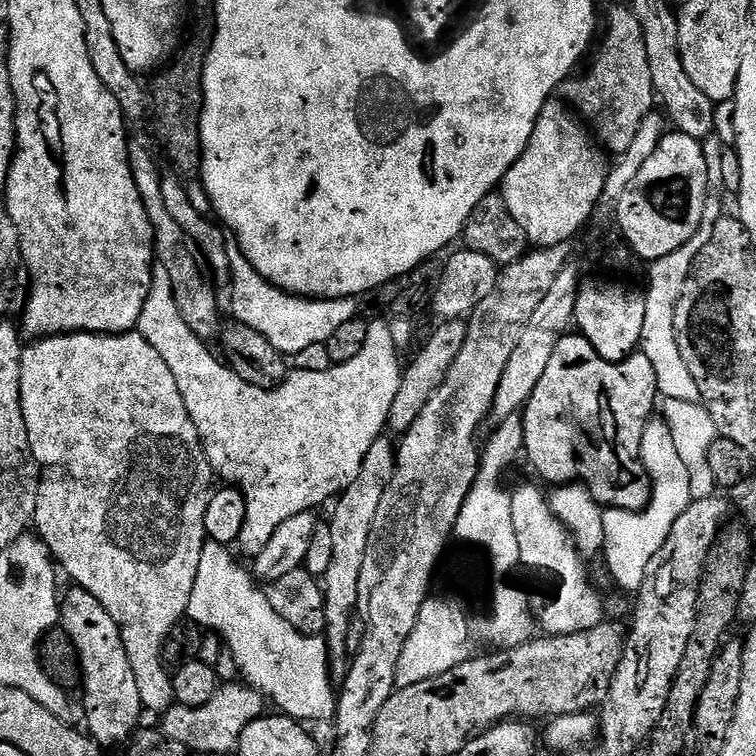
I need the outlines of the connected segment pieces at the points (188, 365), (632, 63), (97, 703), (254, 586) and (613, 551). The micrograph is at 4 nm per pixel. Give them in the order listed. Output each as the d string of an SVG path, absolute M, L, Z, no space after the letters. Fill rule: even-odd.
M146 310L140 315L138 331L141 336L146 338L146 342L150 342L150 346L154 346L154 350L158 350L158 354L162 354L162 362L166 362L166 366L170 366L170 374L174 374L174 382L178 382L178 390L182 390L182 402L186 402L190 422L194 422L194 426L198 430L198 438L202 442L204 453L210 462L213 473L219 479L221 476L224 479L221 481L225 485L235 486L244 494L246 522L242 526L240 540L249 554L266 550L266 542L270 542L270 538L274 538L274 530L278 530L278 526L282 526L282 522L286 522L286 518L294 518L294 514L319 509L319 504L326 503L328 499L331 501L333 497L348 488L350 482L354 482L354 478L358 478L358 470L362 470L362 458L366 454L366 450L370 450L370 446L374 446L374 442L381 439L383 432L380 431L385 431L388 428L390 406L394 406L394 394L398 394L398 386L402 379L401 353L394 342L392 326L387 319L384 321L384 318L376 318L371 321L362 352L356 358L351 359L350 362L337 364L325 372L297 372L292 370L288 373L288 379L283 380L277 388L259 388L258 386L250 386L245 380L238 378L238 374L233 372L217 353L216 357L208 349L209 345L200 340L198 334L194 334L194 330L190 330L190 326L186 326L186 322L182 322L182 314L178 314L175 310L168 310L168 312L152 311Z
M631 7L616 8L609 14L608 33L604 36L604 45L592 69L581 80L576 79L565 80L558 89L559 95L587 121L603 151L608 154L613 152L613 157L619 158L626 150L630 150L630 142L634 142L638 126L654 108L650 58L646 58L646 38Z
M75 586L69 589L60 601L59 627L64 629L70 642L74 642L80 659L87 735L105 750L111 750L115 744L127 745L141 723L140 712L143 713L145 707L142 698L138 698L138 681L134 679L134 670L130 670L130 658L126 658L120 628L94 594Z
M213 540L205 543L202 562L198 562L198 578L194 578L194 590L190 590L186 613L187 619L200 625L201 629L209 633L217 632L232 655L220 656L214 660L216 675L224 682L236 682L243 677L271 703L273 700L283 715L290 716L293 720L309 722L308 720L324 720L327 716L329 719L335 713L338 696L335 691L332 693L334 681L330 675L328 641L323 635L303 636L294 630L294 626L290 626L290 622L278 618L278 614L274 614L274 606L268 604L267 591L262 590L251 571L243 572L228 552L231 551L225 545Z
M652 492L652 501L643 512L624 512L620 508L604 508L602 526L604 527L603 555L608 556L608 572L616 579L616 584L624 592L639 593L646 566L650 558L662 550L662 542L670 538L678 514L682 514L693 501L690 492Z

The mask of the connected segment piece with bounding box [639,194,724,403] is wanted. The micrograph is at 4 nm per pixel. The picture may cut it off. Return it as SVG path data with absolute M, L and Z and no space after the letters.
M710 194L706 200L706 207L702 212L702 220L693 238L686 246L674 250L661 260L651 261L650 268L652 273L648 276L649 288L645 289L646 296L646 315L642 324L642 334L640 335L641 355L650 359L650 364L654 368L657 393L663 399L677 398L686 402L699 403L698 384L690 375L690 370L682 359L681 351L678 350L676 331L674 330L674 314L676 313L678 302L682 290L688 281L688 275L692 272L692 261L695 260L702 247L710 242L713 233L714 223L719 221L724 215L724 209L718 197L719 195Z

